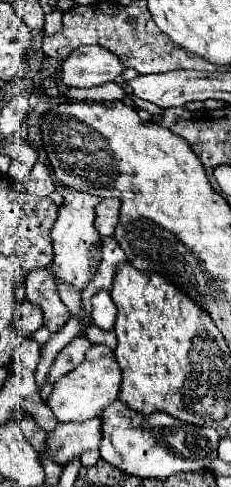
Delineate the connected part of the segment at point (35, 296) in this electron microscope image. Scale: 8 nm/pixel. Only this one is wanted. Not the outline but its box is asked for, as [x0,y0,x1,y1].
[26,270,68,334]

